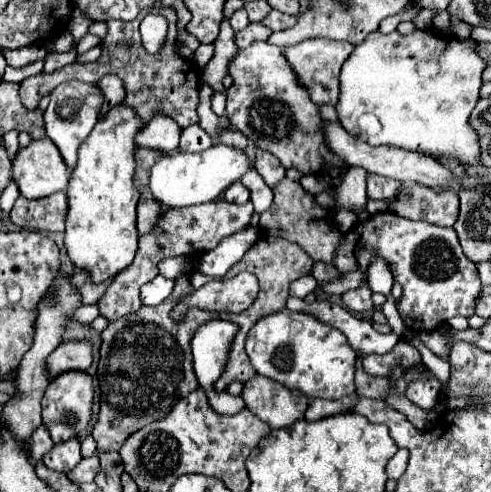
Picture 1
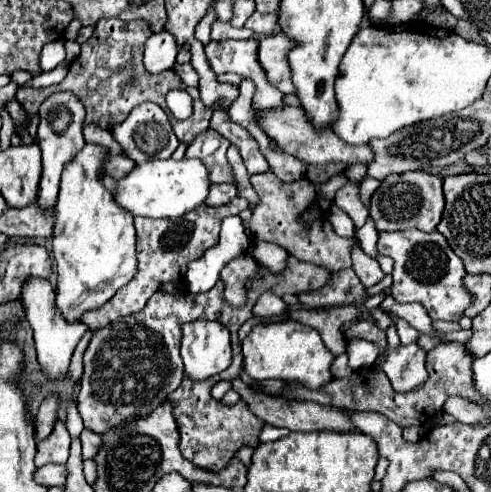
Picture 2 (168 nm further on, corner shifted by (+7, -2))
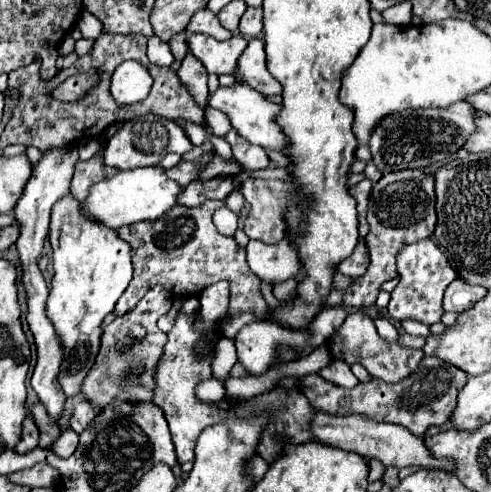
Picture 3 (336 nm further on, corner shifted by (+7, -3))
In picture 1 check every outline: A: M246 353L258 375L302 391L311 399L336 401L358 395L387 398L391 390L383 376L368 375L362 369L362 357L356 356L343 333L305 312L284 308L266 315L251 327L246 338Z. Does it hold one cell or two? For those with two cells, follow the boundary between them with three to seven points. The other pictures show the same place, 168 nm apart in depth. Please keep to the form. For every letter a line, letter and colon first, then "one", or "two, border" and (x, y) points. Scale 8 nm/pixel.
A: two, border (356, 356), (353, 374), (356, 394)

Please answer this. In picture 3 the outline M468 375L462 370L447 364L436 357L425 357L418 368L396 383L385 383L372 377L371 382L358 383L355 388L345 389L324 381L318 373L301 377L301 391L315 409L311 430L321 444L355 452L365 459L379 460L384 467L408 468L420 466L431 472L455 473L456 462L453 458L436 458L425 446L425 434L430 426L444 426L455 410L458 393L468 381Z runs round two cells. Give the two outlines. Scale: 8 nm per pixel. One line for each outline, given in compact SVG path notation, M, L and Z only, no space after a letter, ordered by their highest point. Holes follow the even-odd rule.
M425 357L410 376L393 384L372 377L371 382L345 389L324 381L318 373L312 373L301 377L301 391L315 411L335 416L359 414L375 422L400 425L414 435L424 437L430 426L444 426L451 419L458 393L468 378L456 366L436 357Z
M315 411L311 422L311 430L315 439L321 444L355 452L365 459L379 460L384 467L408 468L420 466L423 470L431 472L455 473L456 462L453 458L436 458L432 451L425 446L425 438L414 435L410 430L400 425L387 422L375 422L359 414L349 416L335 416L325 412Z

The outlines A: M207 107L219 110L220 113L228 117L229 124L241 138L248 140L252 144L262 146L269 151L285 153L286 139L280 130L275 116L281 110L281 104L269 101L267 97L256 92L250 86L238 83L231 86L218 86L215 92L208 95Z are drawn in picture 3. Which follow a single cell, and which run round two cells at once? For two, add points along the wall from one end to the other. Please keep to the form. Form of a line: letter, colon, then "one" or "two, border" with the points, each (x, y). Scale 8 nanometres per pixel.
A: one

